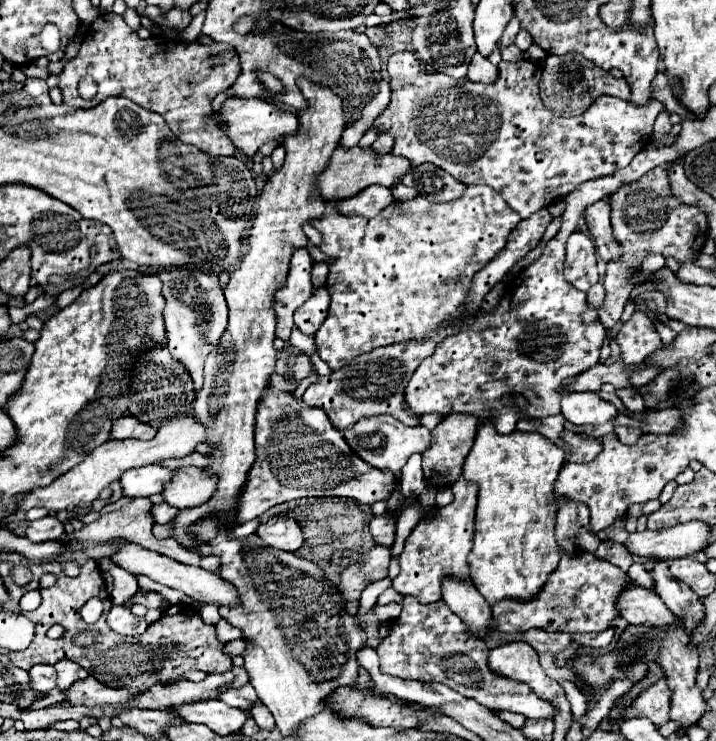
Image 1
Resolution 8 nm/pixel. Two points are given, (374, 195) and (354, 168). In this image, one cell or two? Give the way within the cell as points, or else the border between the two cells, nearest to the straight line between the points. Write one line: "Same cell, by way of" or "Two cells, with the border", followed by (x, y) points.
Two cells, with the border (336, 201), (344, 200), (345, 198), (351, 198), (351, 196), (359, 194), (361, 190), (364, 190), (365, 188), (368, 188), (372, 185), (390, 187)

